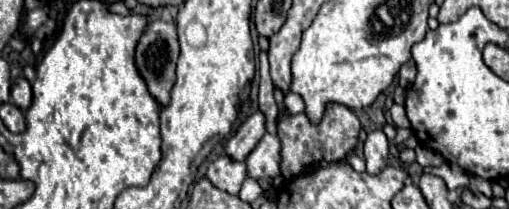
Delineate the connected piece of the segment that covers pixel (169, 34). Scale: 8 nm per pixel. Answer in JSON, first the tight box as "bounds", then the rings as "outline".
{"bounds":[134,19,180,107],"outline":[[[160,19],[148,21],[142,37],[138,39],[134,63],[136,63],[138,73],[146,81],[146,87],[148,87],[150,95],[158,101],[160,107],[168,105],[168,101],[170,101],[170,89],[176,83],[176,61],[178,61],[178,55],[180,55],[180,47],[178,47],[176,25],[160,21]]]}

